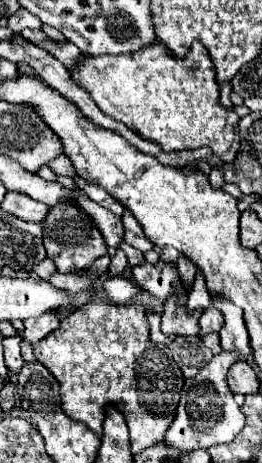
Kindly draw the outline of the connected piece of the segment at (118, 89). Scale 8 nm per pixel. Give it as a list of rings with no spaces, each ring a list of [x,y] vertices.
[[[154,42],[148,48],[130,54],[82,56],[74,64],[70,76],[80,88],[88,90],[92,100],[106,116],[126,124],[144,140],[156,142],[162,150],[194,150],[200,146],[208,146],[222,162],[232,162],[238,154],[238,116],[232,110],[220,106],[220,86],[216,84],[216,70],[208,56],[208,50],[200,42],[192,44],[186,58],[172,56],[172,52],[160,42]]]

